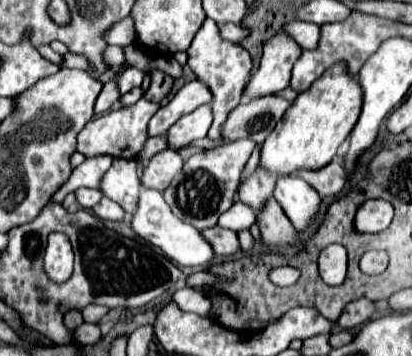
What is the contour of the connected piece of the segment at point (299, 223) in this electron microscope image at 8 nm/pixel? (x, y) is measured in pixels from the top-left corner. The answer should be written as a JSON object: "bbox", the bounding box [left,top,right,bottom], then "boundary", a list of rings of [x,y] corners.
{"bbox":[273,178,321,232],"boundary":[[[279,178],[273,196],[297,232],[311,228],[319,214],[321,198],[303,178]]]}

